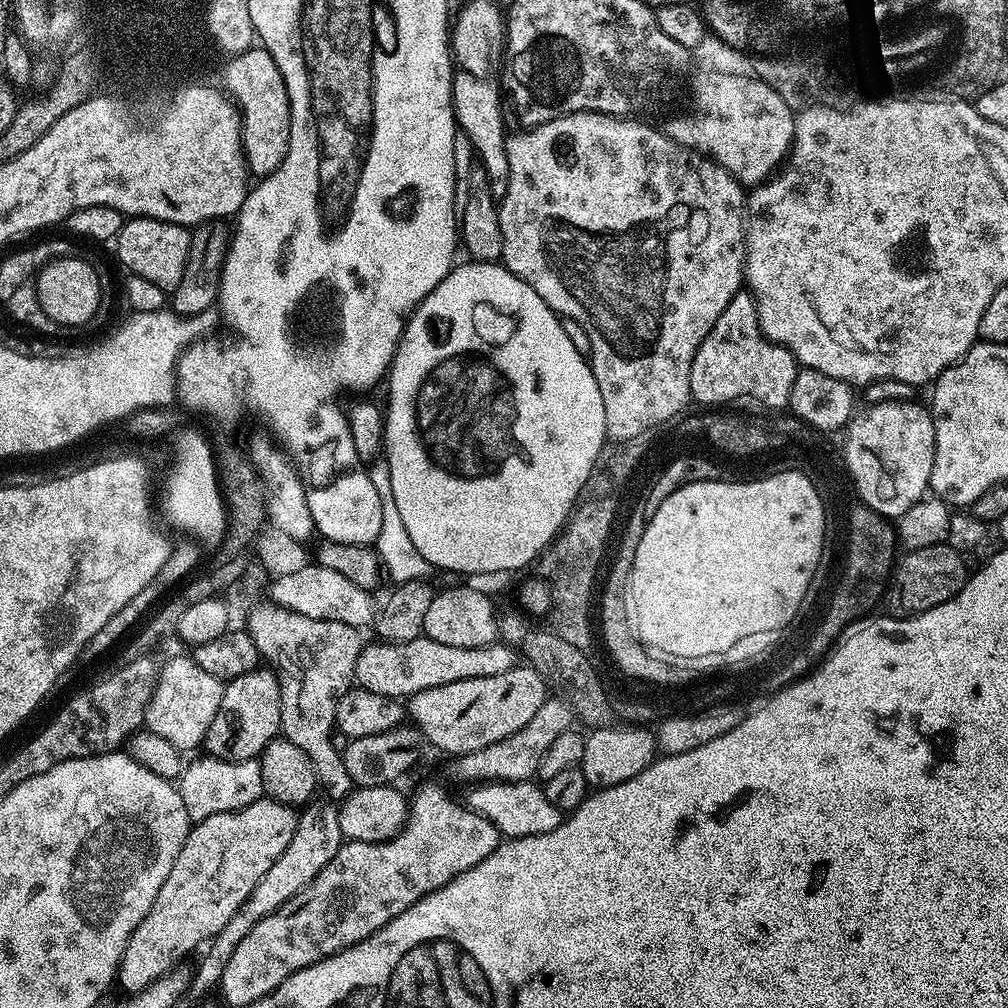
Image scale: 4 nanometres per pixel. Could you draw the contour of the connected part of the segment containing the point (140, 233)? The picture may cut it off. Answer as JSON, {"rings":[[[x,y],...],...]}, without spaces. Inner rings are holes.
{"rings":[[[134,216],[125,219],[122,230],[115,238],[114,247],[116,247],[116,256],[120,259],[121,266],[129,268],[127,271],[131,275],[147,278],[148,281],[154,282],[154,286],[162,286],[166,290],[171,290],[178,286],[178,282],[182,282],[186,274],[186,260],[190,258],[191,241],[192,232],[183,224],[166,222],[149,216]]]}

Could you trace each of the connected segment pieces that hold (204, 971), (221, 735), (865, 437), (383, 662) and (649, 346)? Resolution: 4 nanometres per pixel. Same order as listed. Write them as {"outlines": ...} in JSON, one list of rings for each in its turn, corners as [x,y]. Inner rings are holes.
{"outlines":[[[[332,802],[316,803],[309,803],[297,815],[294,838],[290,838],[290,846],[286,846],[278,862],[274,862],[274,866],[270,866],[270,870],[262,874],[262,882],[258,882],[250,898],[246,898],[242,906],[238,906],[234,918],[230,918],[230,922],[226,922],[226,926],[222,926],[220,933],[212,937],[210,943],[203,949],[204,957],[201,958],[196,973],[187,981],[186,988],[204,988],[208,980],[220,983],[216,976],[222,978],[222,970],[226,970],[226,962],[230,962],[234,950],[238,950],[242,938],[246,938],[246,934],[250,934],[250,930],[254,930],[254,926],[258,926],[262,918],[270,918],[274,910],[278,910],[286,902],[290,902],[290,898],[297,896],[303,888],[310,886],[310,882],[318,878],[318,872],[334,858],[334,854],[338,854],[340,845],[345,843],[339,807]]],[[[257,666],[224,684],[220,713],[210,722],[203,747],[220,760],[254,760],[271,740],[281,735],[282,694],[280,680],[268,666]]],[[[884,401],[881,404],[871,405],[865,416],[857,415],[847,425],[848,441],[842,445],[844,466],[850,466],[858,478],[858,491],[864,492],[868,504],[880,508],[880,512],[888,512],[893,518],[898,518],[914,502],[925,499],[930,488],[930,476],[934,470],[934,422],[932,413],[919,402],[911,401]]],[[[422,634],[402,644],[375,643],[365,643],[358,658],[355,683],[366,690],[374,690],[374,694],[393,698],[410,698],[424,690],[446,686],[450,682],[462,682],[466,678],[506,674],[506,670],[510,670],[517,663],[515,654],[502,642],[477,648],[446,646]]],[[[580,112],[580,113],[570,113],[570,114],[566,114],[566,115],[565,115],[565,116],[564,116],[564,117],[558,117],[558,118],[554,118],[554,120],[553,120],[553,121],[548,121],[548,122],[546,122],[546,123],[545,123],[545,124],[542,124],[542,125],[538,125],[538,126],[537,126],[537,127],[536,127],[536,128],[529,128],[529,129],[527,129],[527,130],[520,130],[520,131],[517,131],[517,132],[518,132],[518,134],[517,134],[517,136],[514,136],[514,134],[512,134],[512,135],[509,135],[509,136],[508,136],[508,145],[507,145],[507,146],[506,146],[506,158],[510,158],[510,178],[509,178],[509,179],[508,179],[508,185],[507,185],[507,186],[506,186],[506,194],[505,194],[505,195],[504,195],[504,196],[503,196],[503,198],[502,198],[502,199],[501,199],[501,200],[499,200],[499,201],[498,201],[498,207],[499,207],[499,210],[500,210],[500,225],[501,225],[501,226],[502,226],[502,238],[503,238],[503,239],[504,239],[504,255],[503,255],[503,257],[502,257],[502,263],[503,263],[503,265],[504,265],[504,267],[505,267],[505,268],[507,268],[507,269],[508,269],[508,271],[509,271],[509,272],[512,272],[512,273],[513,273],[513,274],[514,274],[514,275],[516,275],[516,276],[517,276],[517,277],[518,277],[518,278],[522,278],[522,282],[526,282],[526,283],[527,283],[527,284],[528,284],[528,285],[529,285],[529,286],[531,286],[531,287],[532,287],[532,289],[533,289],[533,290],[534,290],[534,294],[538,294],[538,298],[542,298],[542,302],[546,302],[546,306],[550,306],[550,307],[551,307],[551,308],[552,308],[552,310],[553,310],[553,312],[555,312],[555,313],[556,313],[556,315],[557,315],[557,316],[559,316],[559,317],[561,317],[561,318],[566,318],[566,319],[573,319],[573,320],[575,320],[575,321],[576,321],[576,322],[578,322],[578,324],[579,324],[579,326],[582,326],[582,328],[583,328],[583,329],[584,329],[584,330],[586,330],[586,335],[587,335],[587,337],[588,337],[588,338],[590,338],[590,363],[591,363],[591,365],[592,365],[592,373],[593,373],[593,374],[594,374],[594,378],[595,378],[595,379],[596,379],[596,381],[597,381],[597,382],[598,382],[598,390],[600,390],[600,392],[601,392],[601,394],[602,394],[602,397],[603,397],[603,399],[604,399],[604,403],[605,403],[605,407],[606,407],[606,408],[607,408],[607,418],[608,418],[608,427],[610,427],[610,429],[612,429],[612,433],[615,433],[615,434],[616,434],[616,435],[618,435],[618,436],[628,436],[628,435],[632,435],[632,434],[633,434],[633,433],[634,433],[634,432],[639,432],[639,431],[640,431],[640,428],[644,428],[644,426],[645,426],[645,425],[647,425],[647,426],[648,426],[648,427],[649,427],[649,428],[654,428],[654,427],[657,427],[657,426],[664,426],[664,425],[667,425],[667,424],[668,424],[668,423],[669,423],[669,422],[668,422],[668,421],[667,421],[667,420],[668,420],[668,419],[670,419],[670,418],[671,418],[671,416],[676,416],[676,415],[678,415],[678,414],[679,414],[679,412],[680,412],[680,411],[682,411],[682,410],[683,410],[683,408],[684,408],[684,407],[686,407],[686,406],[687,406],[687,404],[690,404],[690,401],[691,401],[691,400],[692,400],[692,391],[691,391],[691,390],[690,390],[690,366],[691,366],[691,365],[692,365],[692,363],[693,363],[693,362],[694,362],[694,354],[698,354],[698,346],[702,346],[702,338],[706,338],[706,334],[710,334],[710,330],[714,330],[714,322],[718,322],[718,317],[719,317],[719,316],[720,316],[720,315],[721,315],[721,314],[722,314],[722,310],[726,310],[726,306],[730,306],[730,298],[734,298],[734,294],[735,294],[735,293],[736,293],[736,292],[738,292],[738,291],[741,291],[741,288],[742,288],[742,285],[743,285],[743,284],[744,284],[744,283],[745,283],[745,280],[746,280],[746,277],[745,277],[745,275],[744,275],[744,264],[745,264],[745,261],[746,261],[746,192],[745,192],[745,189],[744,189],[744,188],[743,188],[743,187],[742,187],[742,185],[740,185],[740,184],[739,184],[739,182],[737,182],[737,181],[736,181],[736,180],[735,180],[735,178],[734,178],[734,177],[733,177],[733,176],[731,176],[731,174],[730,174],[730,173],[729,173],[729,172],[728,172],[728,171],[727,171],[727,170],[725,170],[725,169],[724,169],[724,167],[722,167],[722,166],[721,166],[721,164],[718,164],[718,163],[716,163],[716,161],[715,161],[715,160],[713,160],[713,159],[711,159],[711,158],[709,158],[709,157],[707,157],[707,156],[705,156],[705,155],[704,155],[704,153],[703,153],[703,152],[696,152],[696,151],[694,151],[694,149],[693,149],[693,148],[687,148],[687,146],[685,146],[685,144],[679,144],[679,143],[678,143],[678,141],[677,141],[677,140],[673,140],[673,139],[672,139],[672,137],[671,137],[671,136],[669,136],[669,135],[667,135],[667,134],[665,134],[665,133],[664,133],[664,132],[663,132],[663,131],[661,131],[661,129],[660,129],[660,132],[661,132],[661,133],[660,133],[660,132],[659,132],[659,130],[658,130],[658,129],[656,129],[656,128],[651,128],[651,126],[650,126],[650,125],[648,125],[648,124],[642,124],[642,123],[641,123],[641,122],[642,122],[642,120],[641,120],[641,119],[638,119],[638,118],[619,118],[619,117],[616,117],[616,116],[603,116],[603,115],[602,115],[602,114],[601,114],[601,113],[600,113],[600,112]]]]}

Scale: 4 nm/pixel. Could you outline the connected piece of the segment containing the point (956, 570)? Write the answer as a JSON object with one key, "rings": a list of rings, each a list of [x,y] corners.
{"rings":[[[939,544],[926,546],[926,550],[905,551],[901,560],[895,561],[891,570],[891,579],[887,583],[887,611],[896,618],[921,616],[934,606],[942,606],[942,602],[950,602],[958,593],[963,592],[965,584],[969,583],[970,571],[965,557],[954,550],[952,545]]]}

